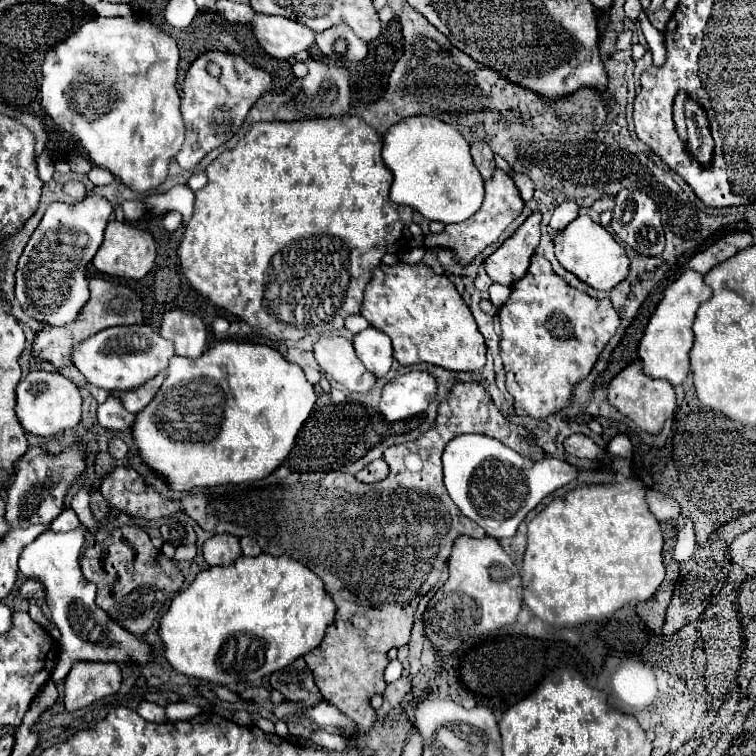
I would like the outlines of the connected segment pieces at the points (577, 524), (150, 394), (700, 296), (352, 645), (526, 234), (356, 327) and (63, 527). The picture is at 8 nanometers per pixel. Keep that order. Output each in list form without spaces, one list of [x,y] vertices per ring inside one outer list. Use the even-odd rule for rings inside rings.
[[[625,479],[615,485],[579,487],[571,491],[563,503],[557,499],[547,505],[527,527],[523,601],[533,615],[549,625],[575,627],[593,619],[603,619],[633,599],[647,601],[665,577],[665,567],[661,563],[661,525],[647,509],[645,489],[637,479]]]
[[[165,373],[151,379],[151,383],[145,383],[145,387],[141,387],[137,391],[127,391],[125,395],[115,395],[115,397],[119,397],[125,403],[127,411],[137,413],[137,411],[143,411],[155,399],[155,393],[159,391],[163,381],[165,381]]]
[[[683,271],[677,281],[673,281],[657,305],[655,313],[645,327],[639,341],[639,357],[643,363],[643,373],[653,379],[667,379],[673,387],[681,385],[689,373],[689,351],[693,347],[693,319],[703,301],[711,297],[711,289],[703,283],[703,275],[697,271]]]
[[[457,383],[447,401],[441,401],[439,415],[435,427],[423,433],[417,441],[391,445],[385,449],[385,461],[391,465],[391,473],[387,479],[379,483],[363,483],[355,479],[351,473],[333,471],[325,479],[317,483],[297,483],[297,485],[275,485],[263,489],[247,489],[233,491],[223,495],[207,495],[195,493],[187,495],[181,501],[165,499],[157,493],[133,467],[121,465],[115,467],[105,479],[101,487],[101,495],[109,503],[111,511],[107,513],[107,521],[115,521],[115,511],[139,517],[139,519],[161,519],[171,513],[183,511],[191,519],[195,519],[205,531],[213,533],[231,533],[237,537],[251,537],[259,543],[263,553],[269,555],[287,555],[291,559],[301,561],[309,567],[323,583],[327,593],[337,605],[335,621],[327,627],[327,633],[321,645],[309,653],[305,653],[305,663],[313,671],[315,685],[319,687],[323,699],[335,705],[345,717],[355,723],[355,735],[363,735],[373,729],[377,721],[377,711],[371,707],[371,697],[385,691],[383,671],[387,667],[387,651],[391,647],[401,647],[409,643],[413,613],[421,601],[421,597],[439,581],[447,557],[451,553],[451,545],[459,535],[483,537],[485,531],[461,515],[459,507],[449,499],[449,493],[443,485],[443,467],[441,455],[447,445],[457,435],[463,433],[485,433],[513,451],[521,453],[525,459],[539,461],[543,449],[533,445],[531,435],[513,423],[509,423],[499,409],[493,405],[491,395],[477,383]]]
[[[533,213],[493,255],[485,259],[485,271],[493,283],[513,285],[529,267],[529,261],[539,245],[541,215]]]
[[[351,315],[349,319],[345,319],[345,327],[347,327],[349,331],[353,331],[353,333],[359,333],[359,331],[367,329],[369,323],[367,323],[361,315]]]
[[[64,507],[62,513],[51,523],[51,529],[55,532],[67,532],[76,529],[80,521],[75,512]]]

